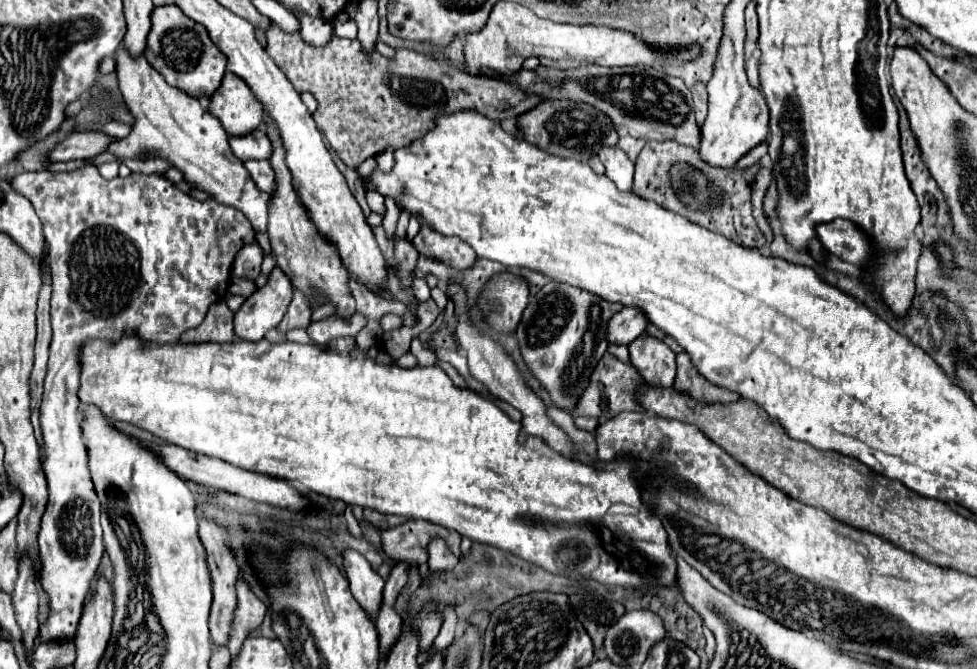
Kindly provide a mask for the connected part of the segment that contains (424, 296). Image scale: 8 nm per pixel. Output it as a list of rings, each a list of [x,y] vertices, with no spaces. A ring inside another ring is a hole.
[[[419,277],[413,279],[413,295],[415,295],[417,301],[427,301],[427,299],[429,299],[429,287],[427,287],[427,283],[425,283],[423,279],[419,279]]]

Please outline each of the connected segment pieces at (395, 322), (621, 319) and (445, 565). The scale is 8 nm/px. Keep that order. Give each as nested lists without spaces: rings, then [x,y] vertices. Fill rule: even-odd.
[[[385,315],[385,317],[381,317],[381,329],[383,329],[385,333],[399,329],[401,325],[403,325],[403,321],[401,321],[399,315]]]
[[[625,307],[623,311],[619,311],[611,317],[609,329],[607,329],[607,339],[609,339],[609,343],[627,345],[627,343],[635,341],[645,331],[647,325],[649,325],[649,321],[645,321],[645,313],[641,313],[641,309]]]
[[[433,537],[427,545],[427,555],[429,555],[429,569],[431,571],[453,571],[453,567],[457,565],[457,557],[449,551],[449,547],[445,545],[445,541],[441,537]]]

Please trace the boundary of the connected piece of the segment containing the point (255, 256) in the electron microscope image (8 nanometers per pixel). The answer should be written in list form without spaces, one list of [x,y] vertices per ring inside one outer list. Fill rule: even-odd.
[[[257,243],[245,245],[235,257],[233,275],[245,279],[257,279],[261,273],[261,261],[263,261],[263,249]]]

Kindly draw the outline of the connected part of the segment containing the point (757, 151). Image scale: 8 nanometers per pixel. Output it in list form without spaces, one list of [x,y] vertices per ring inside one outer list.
[[[767,141],[759,143],[759,145],[757,145],[757,147],[753,147],[753,149],[751,149],[747,155],[743,155],[743,157],[737,161],[735,169],[743,171],[743,169],[749,169],[749,167],[753,167],[755,163],[759,163],[759,159],[761,159],[765,153],[767,153]]]

